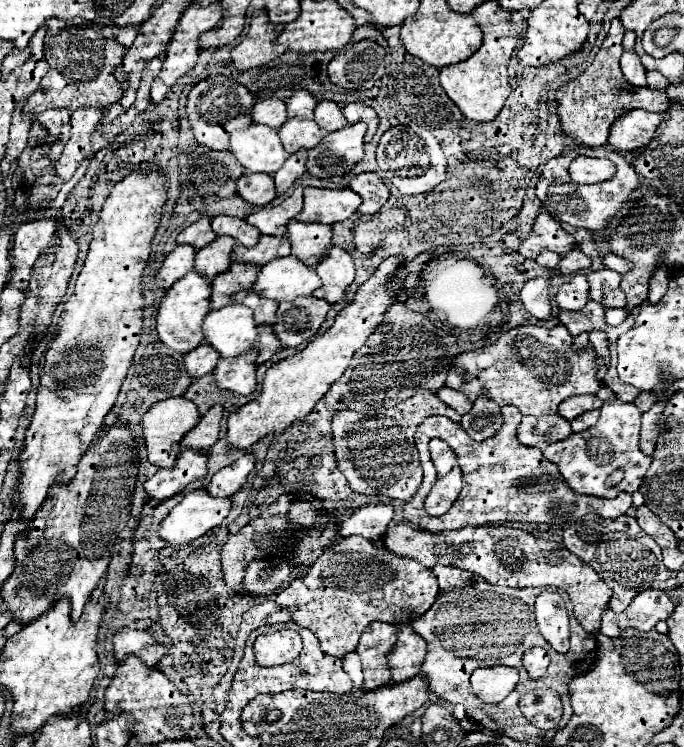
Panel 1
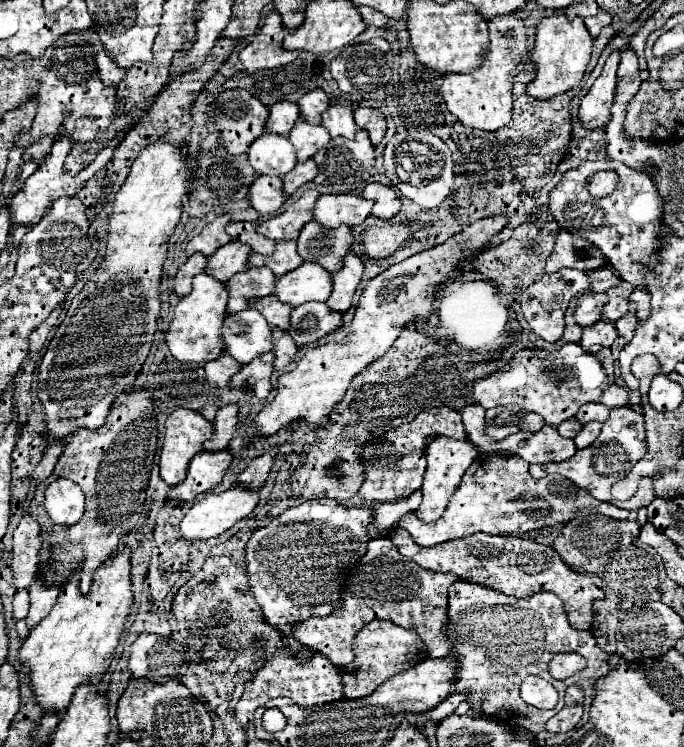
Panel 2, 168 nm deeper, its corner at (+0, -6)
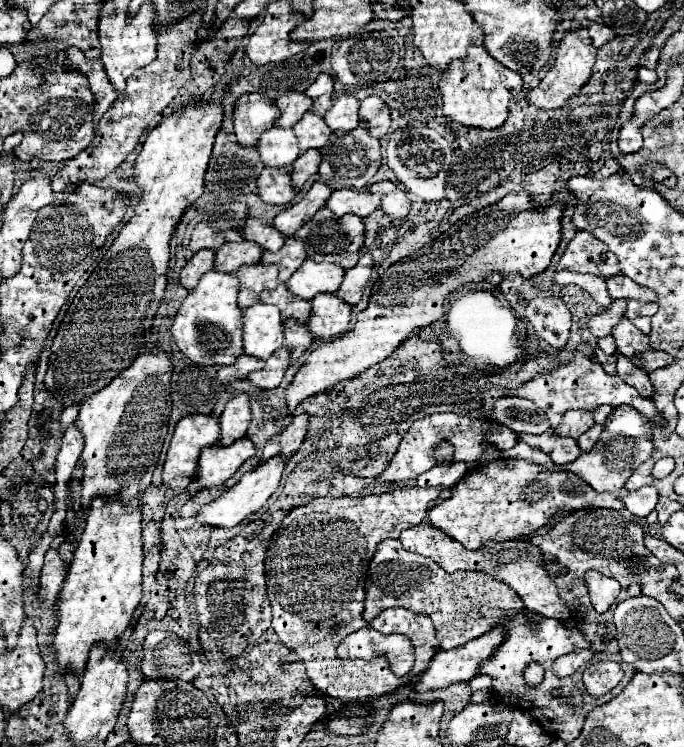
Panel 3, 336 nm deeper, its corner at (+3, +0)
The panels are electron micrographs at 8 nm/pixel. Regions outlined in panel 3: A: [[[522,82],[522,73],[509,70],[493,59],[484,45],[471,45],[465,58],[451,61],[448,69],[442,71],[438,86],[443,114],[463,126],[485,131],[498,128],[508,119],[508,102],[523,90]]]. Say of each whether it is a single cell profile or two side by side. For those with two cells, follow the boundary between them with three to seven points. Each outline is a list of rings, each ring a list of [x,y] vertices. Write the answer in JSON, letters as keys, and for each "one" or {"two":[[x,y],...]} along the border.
{"A":"one"}

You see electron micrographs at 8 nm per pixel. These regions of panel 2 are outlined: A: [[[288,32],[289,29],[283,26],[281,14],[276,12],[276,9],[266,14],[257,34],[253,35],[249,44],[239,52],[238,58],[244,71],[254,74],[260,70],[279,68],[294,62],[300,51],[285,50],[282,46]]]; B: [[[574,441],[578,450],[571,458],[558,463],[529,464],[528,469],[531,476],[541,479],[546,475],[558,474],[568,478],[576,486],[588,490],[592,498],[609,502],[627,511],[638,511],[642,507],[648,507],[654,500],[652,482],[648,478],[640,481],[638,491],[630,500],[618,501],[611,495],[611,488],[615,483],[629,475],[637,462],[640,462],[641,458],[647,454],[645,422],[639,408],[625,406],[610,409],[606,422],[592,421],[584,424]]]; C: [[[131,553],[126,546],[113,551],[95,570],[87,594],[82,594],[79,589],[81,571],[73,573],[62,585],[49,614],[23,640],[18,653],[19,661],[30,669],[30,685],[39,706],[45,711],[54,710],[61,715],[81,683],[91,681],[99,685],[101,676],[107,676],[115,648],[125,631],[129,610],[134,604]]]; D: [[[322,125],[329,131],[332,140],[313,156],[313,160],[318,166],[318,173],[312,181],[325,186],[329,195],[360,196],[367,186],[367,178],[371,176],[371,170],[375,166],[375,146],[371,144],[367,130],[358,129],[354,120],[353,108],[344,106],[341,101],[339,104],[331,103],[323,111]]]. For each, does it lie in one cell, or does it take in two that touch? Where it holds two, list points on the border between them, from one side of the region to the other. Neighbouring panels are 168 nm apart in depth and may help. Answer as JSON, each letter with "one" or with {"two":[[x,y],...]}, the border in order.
{"A":"one","B":{"two":[[602,423],[594,441],[586,448],[578,449]]},"C":"one","D":{"two":[[357,128],[352,138],[338,136],[332,139]]}}

